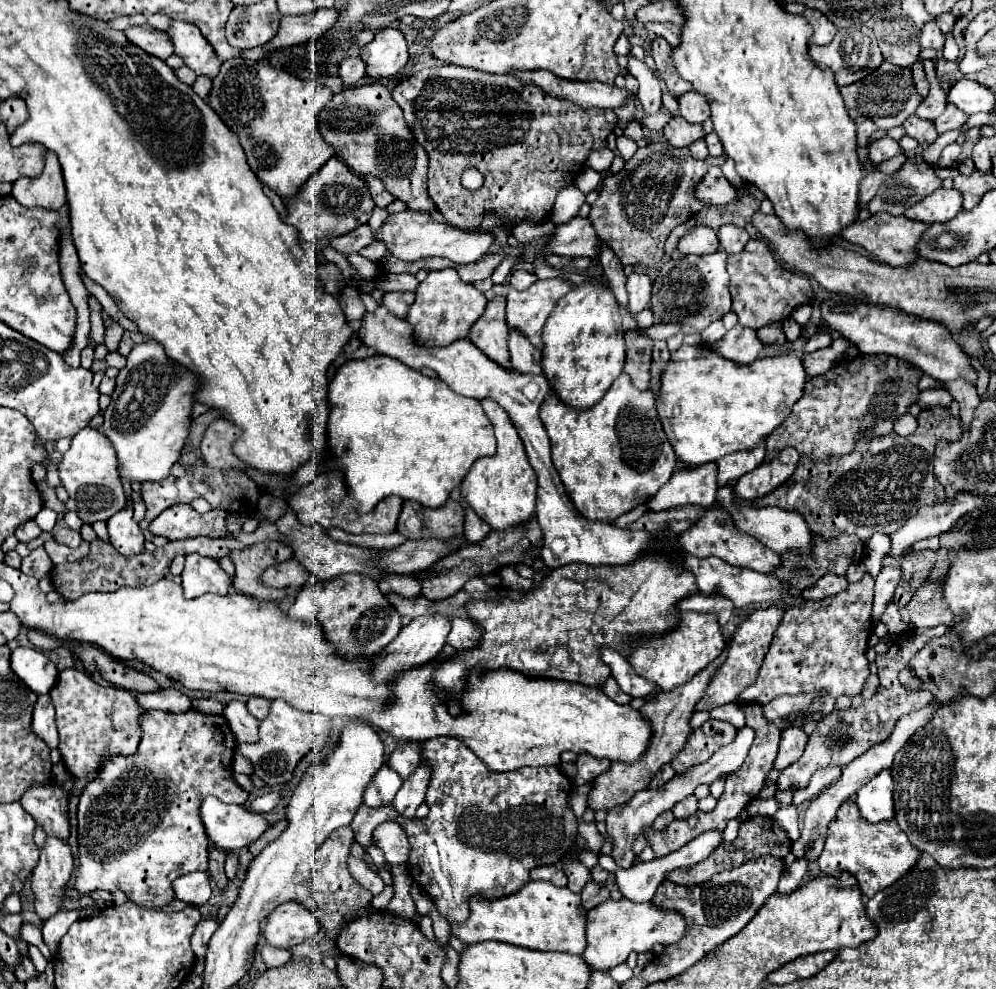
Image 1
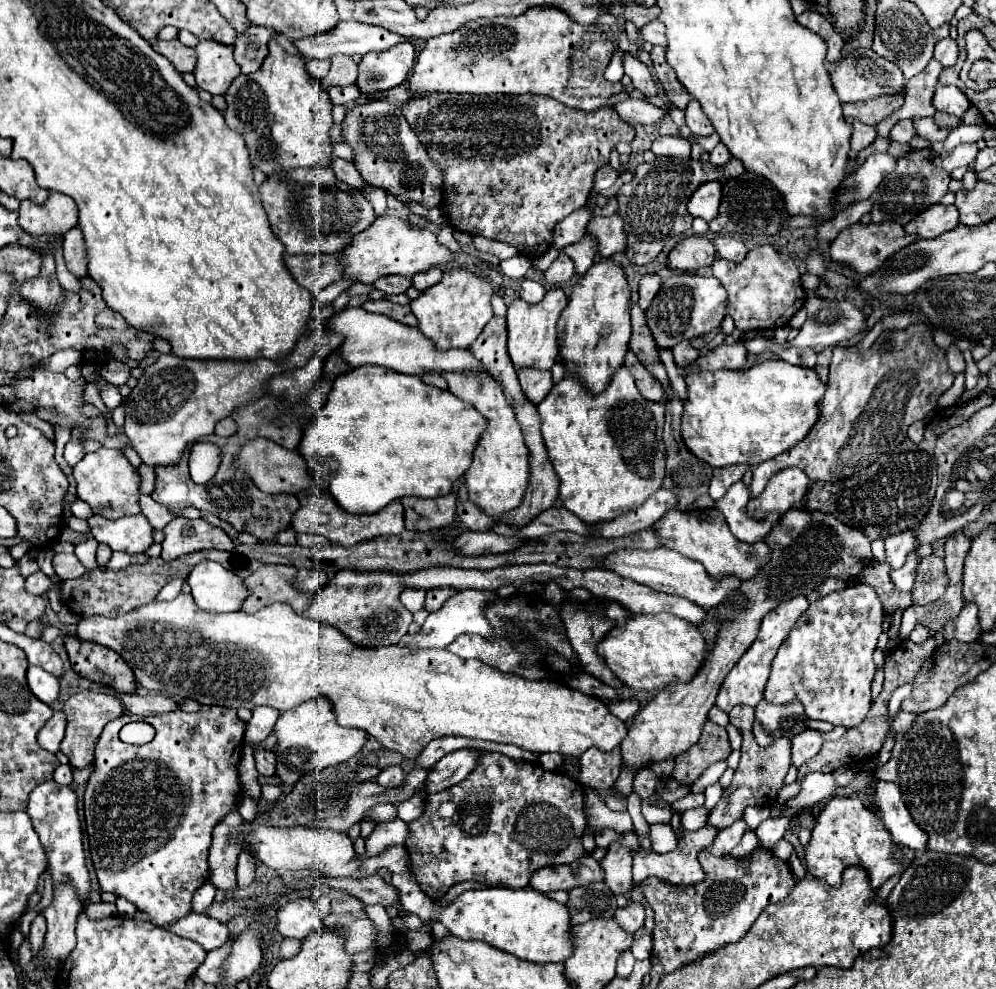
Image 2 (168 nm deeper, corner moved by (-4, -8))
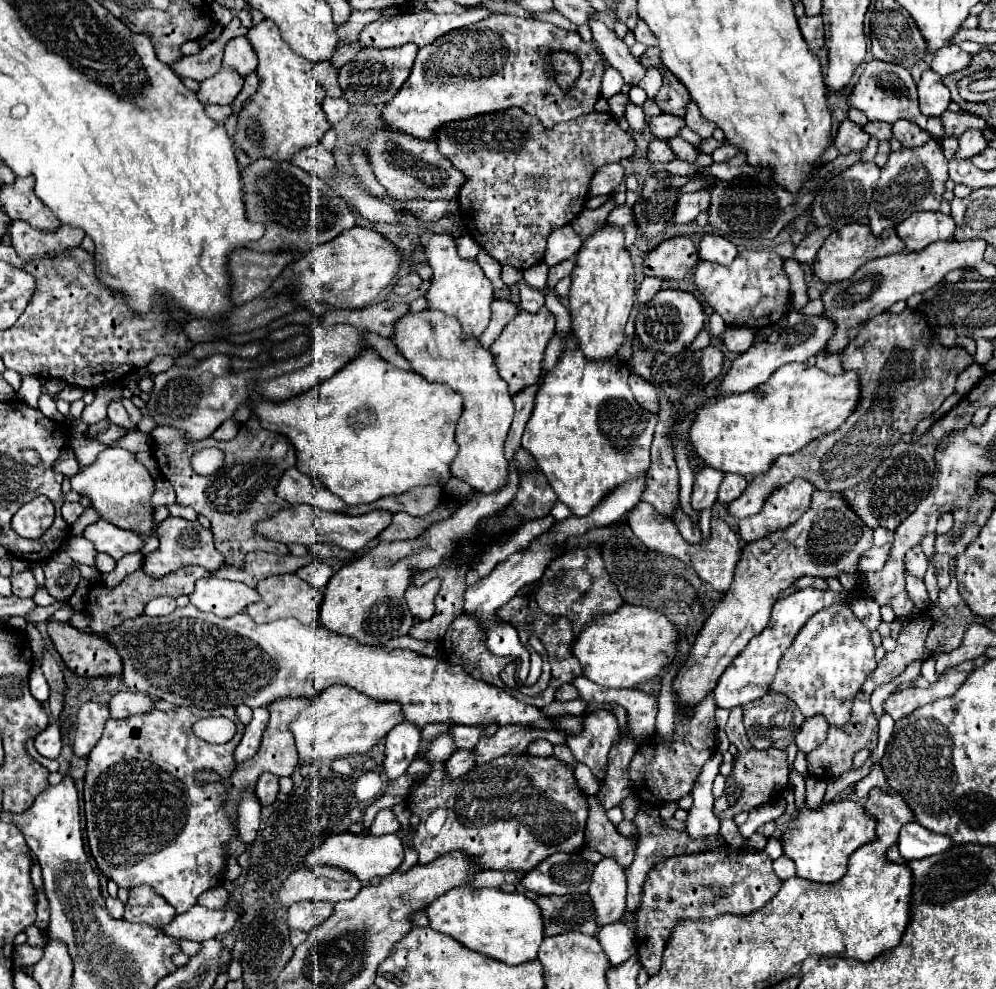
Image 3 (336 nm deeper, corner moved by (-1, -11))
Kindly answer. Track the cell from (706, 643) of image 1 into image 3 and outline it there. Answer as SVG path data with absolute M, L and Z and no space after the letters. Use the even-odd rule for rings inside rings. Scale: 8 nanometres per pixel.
M622 604L610 616L598 616L576 638L572 652L584 668L584 676L604 688L638 688L652 682L678 658L678 628L658 610Z

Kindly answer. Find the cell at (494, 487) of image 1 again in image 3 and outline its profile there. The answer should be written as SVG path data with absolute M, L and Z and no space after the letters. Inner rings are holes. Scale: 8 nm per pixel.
M422 310L422 312L408 312L398 324L396 324L396 334L394 334L394 342L398 346L398 350L410 360L412 368L424 376L430 382L444 382L448 384L454 392L458 392L464 398L464 412L458 420L456 426L456 444L458 444L458 456L452 462L452 474L464 482L468 482L472 486L474 492L482 492L482 494L492 494L498 492L500 488L504 488L504 484L508 484L508 458L504 456L504 442L508 436L508 428L512 424L514 418L514 404L512 404L512 396L508 392L508 384L500 378L496 364L494 364L494 356L482 348L478 344L478 340L470 338L470 340L462 340L462 328L460 322L456 318L444 316L442 312L432 312L432 310Z

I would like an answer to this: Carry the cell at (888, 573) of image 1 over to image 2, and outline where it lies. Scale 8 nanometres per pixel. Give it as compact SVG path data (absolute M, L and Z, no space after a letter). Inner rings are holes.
M911 551L907 555L907 561L901 569L891 571L891 579L895 583L897 589L913 589L915 583L915 573L917 573L917 565L921 563L921 557L917 555L917 551Z

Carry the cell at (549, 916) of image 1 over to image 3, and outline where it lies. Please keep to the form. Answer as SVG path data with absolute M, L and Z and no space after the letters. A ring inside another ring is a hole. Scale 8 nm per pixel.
M456 886L436 898L428 910L430 926L464 944L470 950L486 954L510 966L536 960L536 952L544 940L544 918L536 902L524 894L510 894L498 888L466 888Z

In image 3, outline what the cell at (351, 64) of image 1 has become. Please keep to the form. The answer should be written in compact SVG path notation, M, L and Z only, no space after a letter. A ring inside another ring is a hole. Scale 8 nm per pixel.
M330 96L324 98L324 112L330 124L336 124L338 120L342 120L348 114L348 110L350 110L350 104L344 98L330 98Z

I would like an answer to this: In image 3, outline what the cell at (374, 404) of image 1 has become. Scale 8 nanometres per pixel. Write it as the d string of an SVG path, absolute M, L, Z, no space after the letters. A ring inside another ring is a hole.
M366 350L362 352L356 360L352 360L352 364L344 366L340 372L336 372L336 376L320 382L318 386L314 386L312 390L296 396L296 398L288 398L284 402L268 402L268 400L262 400L262 398L256 398L252 400L252 408L254 412L258 414L260 418L260 424L266 428L266 430L274 430L274 432L280 432L280 434L286 434L290 438L290 442L294 444L296 448L296 468L300 472L306 472L308 476L312 476L314 480L318 482L324 482L326 488L344 498L344 502L348 506L358 506L358 504L372 504L384 496L392 496L392 494L402 494L402 492L408 492L410 488L416 488L416 486L428 486L428 484L438 484L438 486L444 486L448 482L448 478L452 476L450 474L450 464L452 460L456 458L456 424L458 424L458 418L460 418L460 412L462 412L462 398L460 394L456 394L452 388L448 388L446 384L432 384L428 380L424 380L420 374L414 374L414 372L406 372L406 370L400 370L392 364L388 364L386 360L382 360L374 350Z

